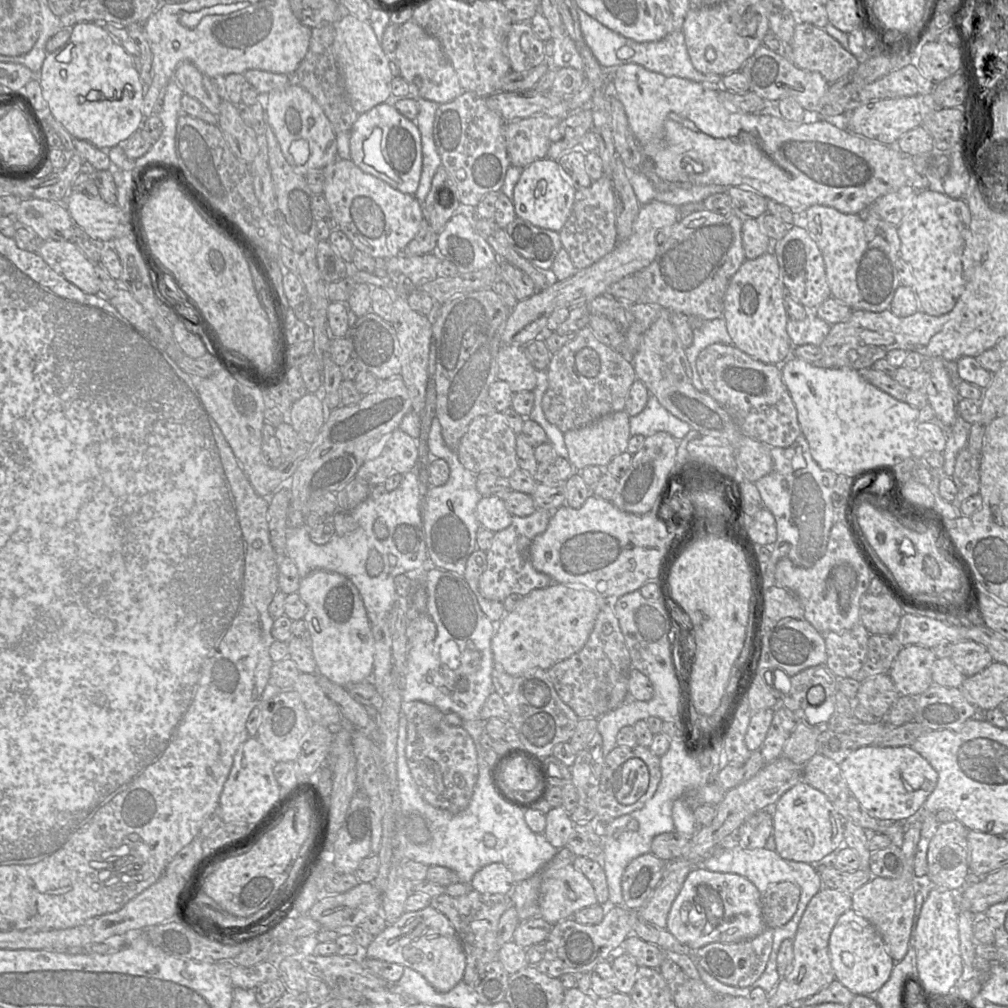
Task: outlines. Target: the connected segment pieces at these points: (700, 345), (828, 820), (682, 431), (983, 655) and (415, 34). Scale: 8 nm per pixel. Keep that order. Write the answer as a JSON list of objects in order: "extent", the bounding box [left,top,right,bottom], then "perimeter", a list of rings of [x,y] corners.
[{"extent":[685,316,733,392],"perimeter":[[[723,316],[704,321],[702,325],[694,328],[692,344],[685,348],[685,354],[692,372],[692,384],[698,391],[705,392],[705,387],[697,372],[697,357],[704,348],[715,343],[733,345]]]},{"extent":[771,781,844,864],"perimeter":[[[801,781],[786,791],[771,808],[775,851],[786,860],[808,864],[824,863],[844,845],[844,819],[835,811],[825,794]]]},{"extent":[630,395,691,441],"perimeter":[[[649,395],[645,408],[636,416],[630,417],[630,435],[641,434],[644,437],[657,432],[669,433],[676,441],[680,441],[691,427],[666,410],[658,399]]]},{"extent":[950,641,994,677],"perimeter":[[[963,641],[953,644],[950,659],[965,677],[981,672],[994,661],[988,650],[976,642]]]},{"extent":[394,19,464,105],"perimeter":[[[412,19],[398,27],[398,44],[394,52],[397,58],[397,66],[400,69],[400,76],[406,80],[411,89],[411,96],[408,97],[414,99],[421,97],[440,105],[453,101],[464,92],[460,85],[457,73],[445,55],[439,41],[429,35]]]}]

